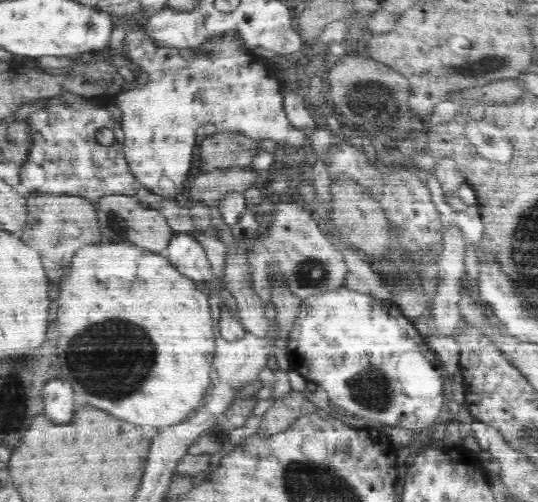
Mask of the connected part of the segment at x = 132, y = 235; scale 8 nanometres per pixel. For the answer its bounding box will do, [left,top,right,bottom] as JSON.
[93,194,175,252]

